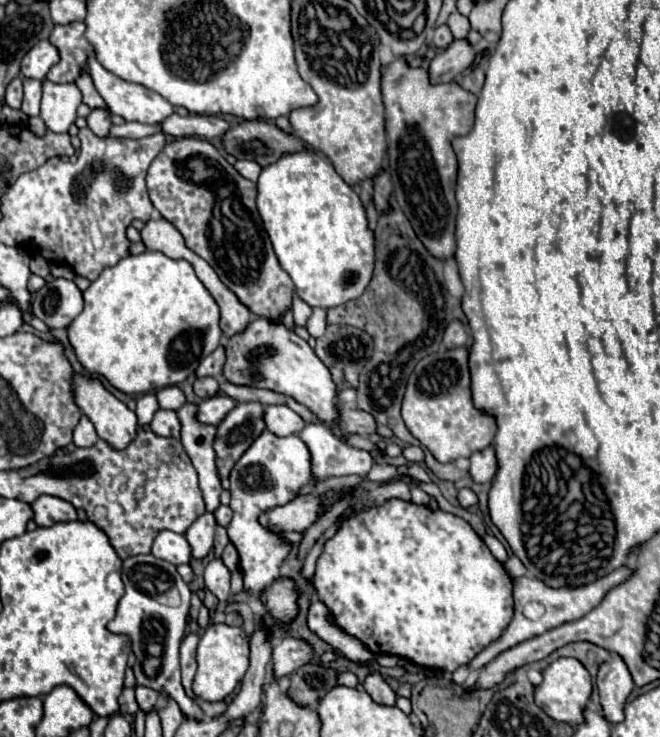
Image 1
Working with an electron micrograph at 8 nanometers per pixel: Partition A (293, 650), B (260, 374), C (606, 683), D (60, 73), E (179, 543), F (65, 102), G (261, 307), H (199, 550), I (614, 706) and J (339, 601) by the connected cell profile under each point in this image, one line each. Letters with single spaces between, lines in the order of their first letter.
A
B
C I
D
E
F
G
H
J

